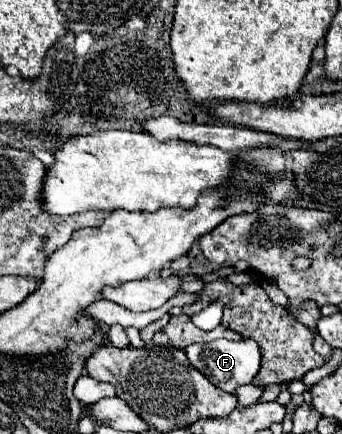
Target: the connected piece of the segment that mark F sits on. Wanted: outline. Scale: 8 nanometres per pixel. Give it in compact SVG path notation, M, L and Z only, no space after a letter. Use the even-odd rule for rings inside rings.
M212 340L206 344L190 344L186 348L186 354L188 360L196 366L196 370L200 370L214 386L224 392L234 392L238 386L250 384L260 370L260 348L254 340Z

